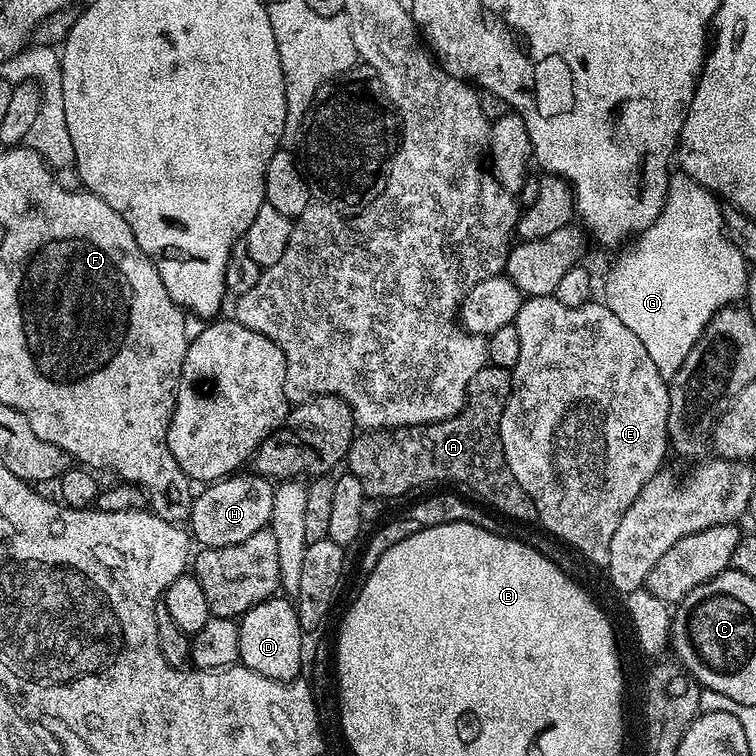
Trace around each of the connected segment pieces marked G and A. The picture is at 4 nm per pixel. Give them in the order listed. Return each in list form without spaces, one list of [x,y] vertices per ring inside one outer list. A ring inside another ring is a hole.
[[[679,170],[673,171],[668,177],[666,202],[658,218],[624,250],[613,262],[604,280],[603,303],[614,310],[615,316],[641,340],[642,346],[646,346],[654,366],[658,366],[666,378],[671,378],[682,362],[686,362],[686,354],[690,354],[710,318],[714,318],[721,308],[729,307],[743,297],[750,265],[740,245],[735,244],[724,230],[721,201],[701,184],[694,182],[694,178]]]
[[[487,363],[474,378],[470,378],[468,387],[468,398],[464,408],[458,414],[454,414],[445,420],[439,420],[433,424],[415,424],[409,428],[377,428],[375,430],[364,430],[353,439],[350,450],[346,457],[347,471],[358,482],[362,482],[362,490],[365,497],[377,496],[380,500],[392,500],[403,492],[412,492],[415,488],[424,488],[427,484],[432,486],[456,486],[461,484],[473,492],[473,497],[481,496],[488,500],[489,509],[497,508],[504,516],[512,520],[537,519],[536,507],[522,490],[520,481],[514,478],[510,466],[504,457],[502,442],[500,441],[500,423],[504,413],[504,405],[508,402],[508,396],[512,393],[512,373],[507,368],[499,368]]]

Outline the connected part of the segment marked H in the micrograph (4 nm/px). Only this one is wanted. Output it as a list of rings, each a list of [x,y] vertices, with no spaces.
[[[233,474],[225,476],[223,480],[209,483],[207,486],[195,493],[192,501],[192,514],[190,517],[191,535],[204,548],[225,548],[231,544],[242,542],[250,538],[250,534],[265,531],[271,525],[272,511],[274,510],[274,494],[276,489],[273,481],[255,474]]]

